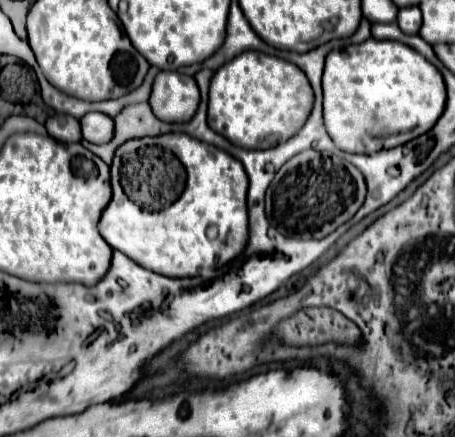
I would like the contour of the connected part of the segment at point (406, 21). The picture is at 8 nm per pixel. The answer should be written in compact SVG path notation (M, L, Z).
M410 6L410 8L402 8L398 12L398 18L396 18L398 26L402 28L402 32L406 34L418 34L420 26L422 26L422 12L418 6Z

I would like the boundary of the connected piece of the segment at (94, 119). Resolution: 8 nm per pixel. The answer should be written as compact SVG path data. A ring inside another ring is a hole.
M88 112L80 120L82 138L92 144L106 144L114 134L114 122L110 116L100 112Z

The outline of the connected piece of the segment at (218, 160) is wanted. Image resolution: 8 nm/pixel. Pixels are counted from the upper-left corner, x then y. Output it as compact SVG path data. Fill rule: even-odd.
M182 132L126 140L116 150L116 156L120 156L120 160L122 160L120 180L116 178L116 182L112 186L112 200L102 210L100 224L98 224L102 238L114 250L124 252L136 264L140 264L152 272L166 274L172 278L200 276L206 270L228 264L232 258L236 258L244 250L244 246L248 242L248 218L246 218L248 216L246 214L248 176L246 176L240 160L236 160L234 156L230 156L228 152L224 152L212 144L200 142ZM132 182L138 182L136 190L134 190ZM124 192L128 196L132 196L138 204L144 204L146 208L152 208L158 212L146 212L146 210L138 208ZM208 226L218 228L216 240L210 240L206 236Z

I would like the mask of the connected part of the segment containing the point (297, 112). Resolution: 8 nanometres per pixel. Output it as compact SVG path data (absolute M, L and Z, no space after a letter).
M248 50L214 72L210 82L208 124L236 146L264 150L292 138L306 122L312 104L314 94L310 82L296 64Z

